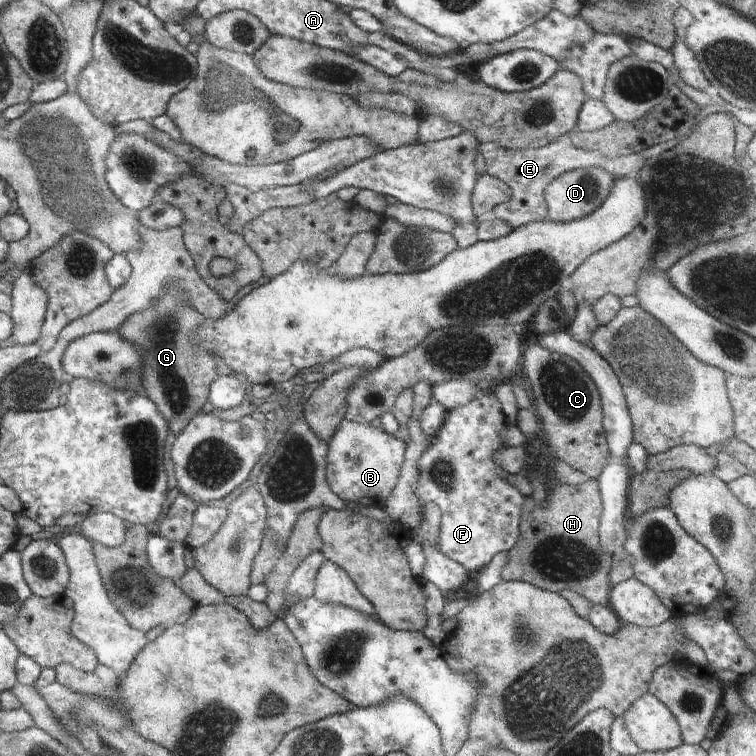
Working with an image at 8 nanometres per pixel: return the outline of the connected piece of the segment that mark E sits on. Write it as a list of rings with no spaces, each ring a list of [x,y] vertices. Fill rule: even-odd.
[[[566,137],[535,149],[511,149],[490,141],[482,142],[478,149],[484,156],[485,171],[490,176],[504,181],[511,190],[510,198],[495,206],[492,216],[502,219],[514,229],[534,221],[548,220],[548,209],[545,206],[543,192],[548,183],[562,173],[574,169],[598,167],[606,169],[615,178],[628,177],[635,174],[637,166],[641,164],[635,155],[612,160],[602,157],[600,153],[579,149]]]

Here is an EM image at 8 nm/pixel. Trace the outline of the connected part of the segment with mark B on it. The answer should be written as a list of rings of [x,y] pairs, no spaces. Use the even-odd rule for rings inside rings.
[[[343,418],[328,441],[325,475],[329,487],[345,503],[382,509],[397,485],[406,445],[384,429]]]

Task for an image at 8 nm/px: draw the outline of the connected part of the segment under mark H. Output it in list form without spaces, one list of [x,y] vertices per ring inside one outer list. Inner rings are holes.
[[[597,479],[577,485],[560,485],[554,489],[550,500],[536,506],[532,498],[526,498],[522,508],[519,541],[509,551],[509,563],[501,574],[506,581],[524,581],[544,590],[560,593],[573,590],[585,596],[593,605],[609,606],[611,580],[609,572],[614,558],[605,552],[599,541],[599,522],[603,511],[603,500]]]

